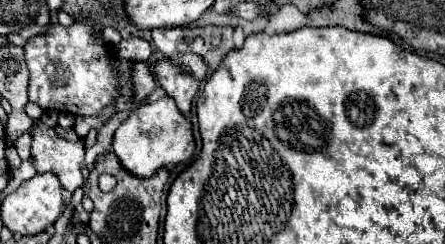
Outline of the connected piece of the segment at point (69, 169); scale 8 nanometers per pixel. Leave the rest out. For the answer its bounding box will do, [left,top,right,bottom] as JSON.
[31,125,85,193]

